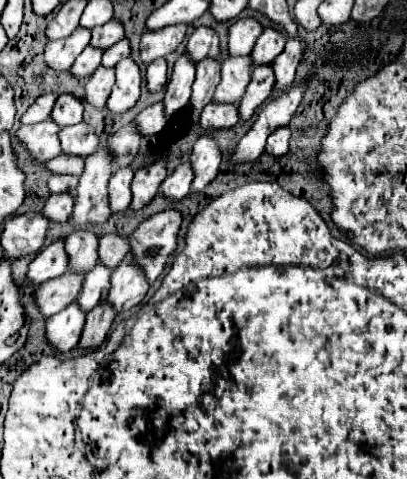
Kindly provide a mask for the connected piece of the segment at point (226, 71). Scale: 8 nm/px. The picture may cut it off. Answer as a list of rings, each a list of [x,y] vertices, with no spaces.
[[[239,56],[239,58],[225,58],[221,64],[221,82],[217,84],[213,102],[215,104],[239,104],[239,98],[245,94],[247,82],[251,80],[251,58]]]

